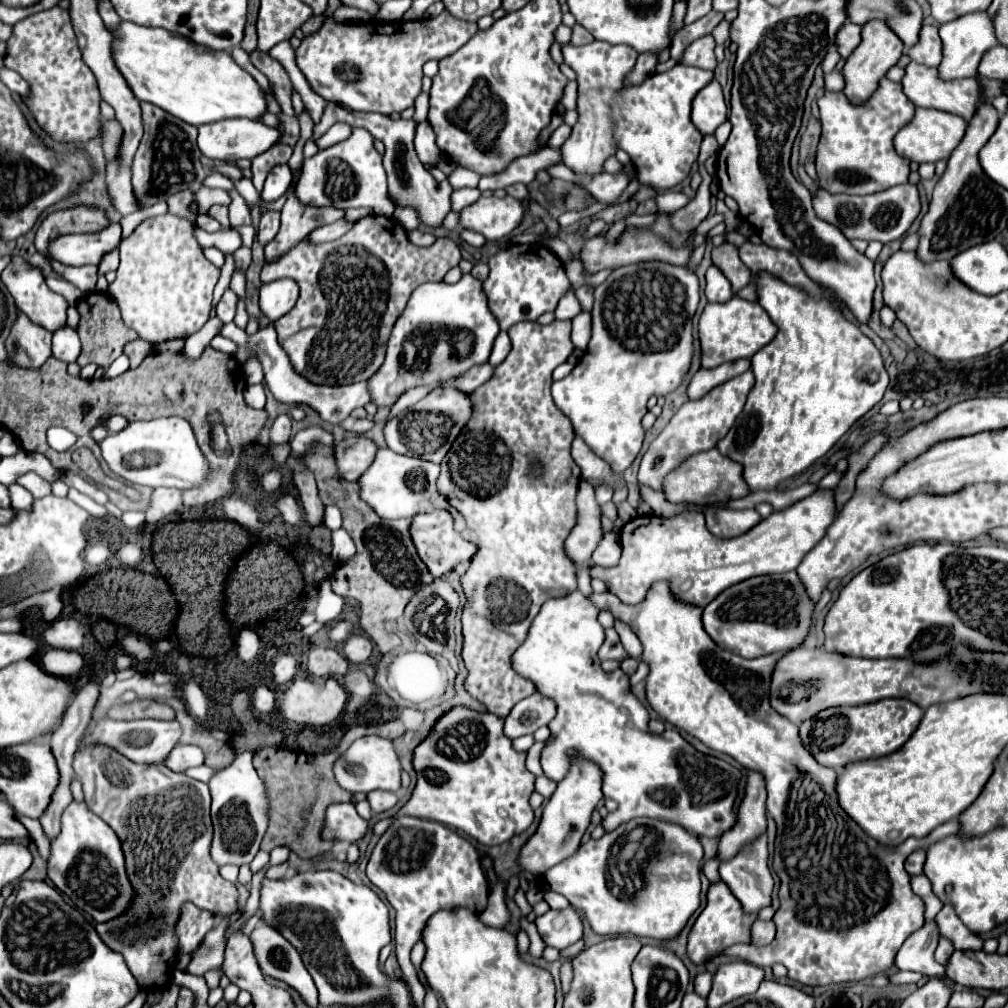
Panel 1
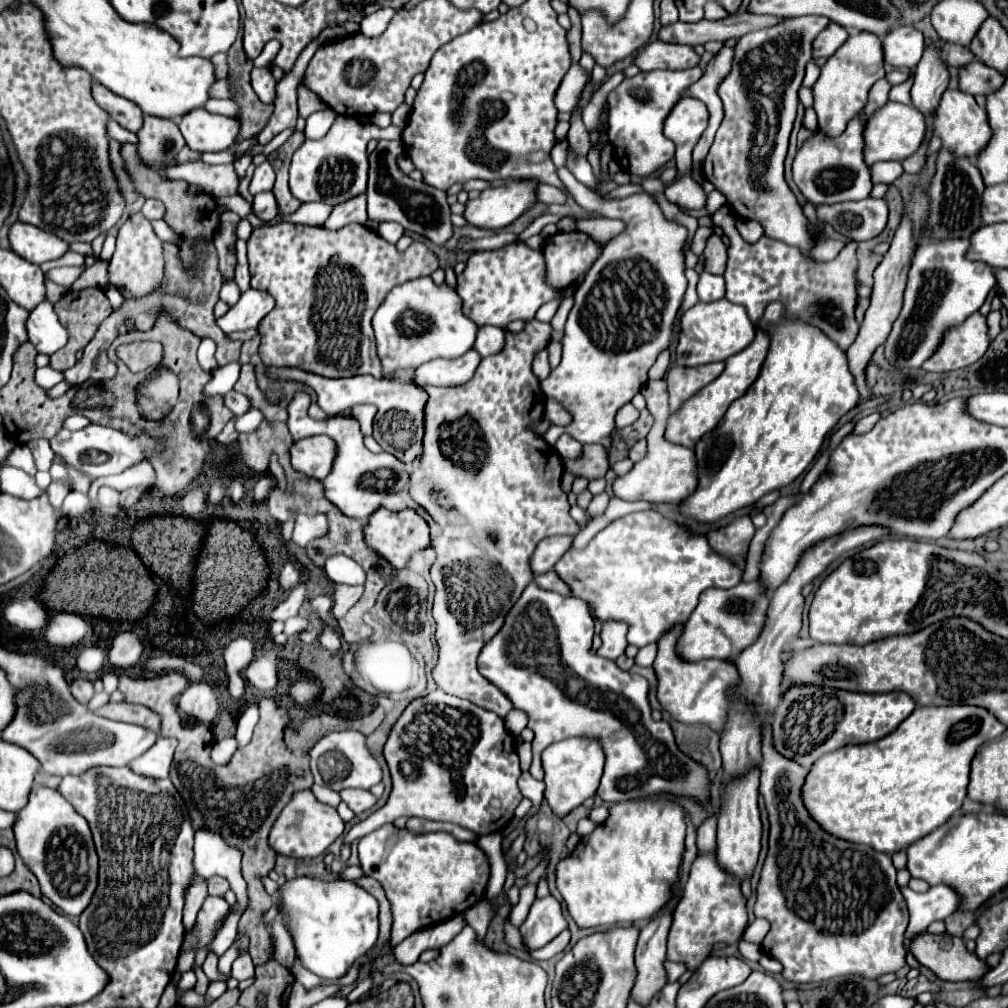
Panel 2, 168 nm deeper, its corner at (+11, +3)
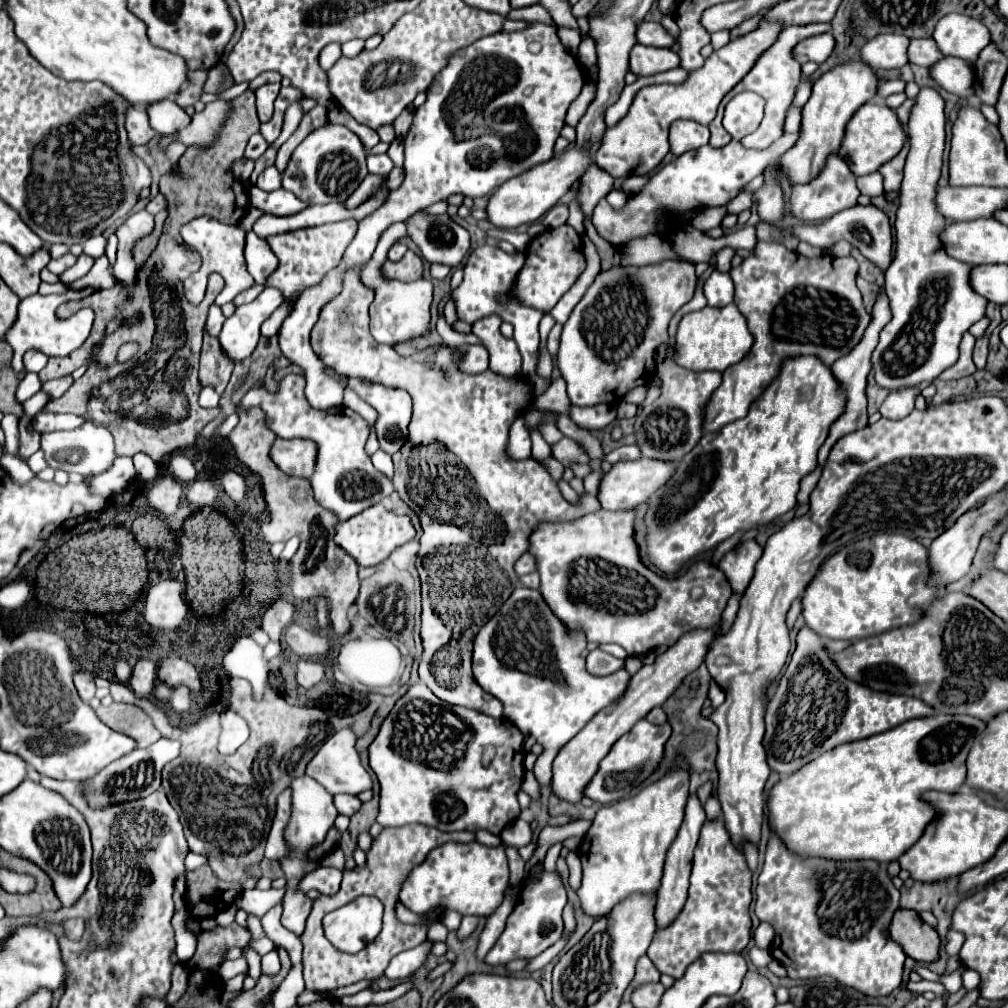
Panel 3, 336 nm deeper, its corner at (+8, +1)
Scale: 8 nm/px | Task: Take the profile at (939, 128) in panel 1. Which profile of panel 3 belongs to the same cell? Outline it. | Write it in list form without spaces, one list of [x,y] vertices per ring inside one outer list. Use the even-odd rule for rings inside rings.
[[[868,102],[848,122],[844,144],[840,146],[838,154],[848,158],[848,164],[856,176],[864,176],[864,174],[872,174],[880,170],[882,164],[892,160],[904,148],[906,140],[908,140],[908,134],[902,122],[898,120],[896,112],[882,102]]]

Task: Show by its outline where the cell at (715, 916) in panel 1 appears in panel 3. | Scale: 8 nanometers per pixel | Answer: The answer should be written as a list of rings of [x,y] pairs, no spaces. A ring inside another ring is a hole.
[[[718,818],[714,822],[706,822],[700,832],[700,840],[698,840],[698,846],[694,852],[686,906],[666,930],[660,930],[654,936],[652,944],[648,948],[648,958],[654,962],[654,966],[662,974],[670,974],[678,980],[684,976],[686,968],[706,952],[740,952],[750,942],[750,928],[752,928],[752,922],[748,916],[748,908],[752,902],[752,894],[750,894],[752,880],[750,878],[752,878],[752,872],[746,866],[746,858],[744,858],[744,854],[740,854],[738,850],[732,848],[732,842],[728,840],[728,832],[724,832],[722,818]]]

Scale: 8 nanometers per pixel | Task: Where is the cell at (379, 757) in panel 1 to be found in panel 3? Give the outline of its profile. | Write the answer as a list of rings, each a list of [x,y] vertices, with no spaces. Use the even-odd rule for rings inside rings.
[[[344,728],[344,730],[336,732],[316,752],[316,756],[312,758],[312,762],[306,768],[306,774],[310,778],[314,778],[318,784],[322,784],[330,794],[340,794],[340,792],[360,794],[364,790],[372,790],[372,778],[360,762],[360,754],[356,750],[356,740],[358,740],[358,736],[350,728]]]

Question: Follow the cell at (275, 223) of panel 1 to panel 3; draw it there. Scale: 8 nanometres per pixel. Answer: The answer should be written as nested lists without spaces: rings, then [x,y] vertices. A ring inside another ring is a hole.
[[[252,186],[248,194],[250,194],[252,206],[256,206],[258,210],[262,210],[266,214],[274,214],[274,216],[290,216],[290,214],[296,214],[306,208],[304,202],[300,202],[292,192],[288,192],[284,188],[274,190],[274,192],[264,192],[264,190]]]

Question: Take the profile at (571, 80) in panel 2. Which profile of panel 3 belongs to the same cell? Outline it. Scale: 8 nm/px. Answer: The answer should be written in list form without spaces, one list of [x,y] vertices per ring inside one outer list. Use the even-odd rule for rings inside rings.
[[[560,28],[560,40],[564,40],[566,48],[572,50],[574,56],[578,56],[578,46],[580,46],[580,34],[578,34],[578,30]]]

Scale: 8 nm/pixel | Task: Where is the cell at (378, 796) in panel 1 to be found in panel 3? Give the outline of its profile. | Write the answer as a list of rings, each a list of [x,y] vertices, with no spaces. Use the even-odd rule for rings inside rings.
[[[336,794],[334,796],[334,804],[336,804],[338,812],[344,814],[344,816],[356,814],[360,810],[360,806],[362,806],[360,798],[358,796],[352,796],[352,794]]]

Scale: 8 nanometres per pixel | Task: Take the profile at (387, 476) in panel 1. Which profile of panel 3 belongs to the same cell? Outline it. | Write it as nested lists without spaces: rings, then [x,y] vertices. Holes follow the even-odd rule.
[[[286,376],[280,382],[278,394],[268,394],[264,388],[250,390],[236,402],[234,408],[246,412],[256,406],[266,412],[268,426],[280,438],[308,438],[318,444],[318,464],[316,472],[310,478],[314,498],[320,506],[336,512],[340,522],[356,516],[358,512],[364,512],[366,508],[374,506],[384,496],[390,496],[394,492],[392,480],[372,466],[370,456],[364,450],[368,438],[368,424],[360,418],[360,414],[344,406],[330,410],[314,410],[304,396],[304,376]]]

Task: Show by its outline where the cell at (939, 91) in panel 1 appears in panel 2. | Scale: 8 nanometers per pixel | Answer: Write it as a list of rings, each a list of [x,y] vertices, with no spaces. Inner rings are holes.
[[[945,90],[943,100],[933,116],[933,130],[943,138],[943,146],[953,156],[963,156],[963,158],[969,158],[971,162],[975,162],[975,158],[989,144],[993,134],[987,122],[987,112],[977,106],[971,94],[965,94],[961,90]]]

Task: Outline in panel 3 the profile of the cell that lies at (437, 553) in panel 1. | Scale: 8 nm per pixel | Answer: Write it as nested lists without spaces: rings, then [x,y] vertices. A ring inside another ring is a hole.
[[[374,504],[372,508],[352,516],[352,520],[340,522],[336,530],[338,530],[336,538],[334,538],[336,544],[340,544],[346,552],[350,552],[350,556],[354,556],[360,566],[378,566],[398,546],[414,540],[414,536],[416,536],[410,516],[398,516],[390,510],[386,510],[382,504]]]

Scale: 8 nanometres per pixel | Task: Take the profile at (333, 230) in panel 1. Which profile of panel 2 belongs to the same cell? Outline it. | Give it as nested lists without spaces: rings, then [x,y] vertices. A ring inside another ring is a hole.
[[[365,194],[351,198],[349,202],[341,202],[333,208],[331,216],[325,222],[325,228],[337,230],[349,222],[359,222],[363,224],[367,220],[367,210],[365,210]]]

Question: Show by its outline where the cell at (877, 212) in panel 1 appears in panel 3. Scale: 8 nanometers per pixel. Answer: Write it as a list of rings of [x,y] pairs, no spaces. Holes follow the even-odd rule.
[[[856,204],[856,206],[848,208],[848,210],[838,212],[836,216],[832,216],[830,220],[826,220],[820,226],[794,226],[794,228],[786,228],[786,230],[792,230],[800,240],[804,240],[804,242],[808,242],[812,246],[818,246],[818,248],[826,248],[826,246],[832,246],[832,244],[836,244],[840,240],[846,240],[854,248],[858,248],[868,260],[878,264],[880,268],[886,268],[890,264],[892,228],[890,228],[888,216],[880,208],[876,208],[874,204],[868,204],[868,206]]]

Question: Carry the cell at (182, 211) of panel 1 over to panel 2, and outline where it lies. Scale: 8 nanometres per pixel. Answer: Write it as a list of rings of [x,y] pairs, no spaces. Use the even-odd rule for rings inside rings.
[[[145,200],[143,204],[143,216],[149,220],[161,220],[165,214],[165,206],[159,200]]]

